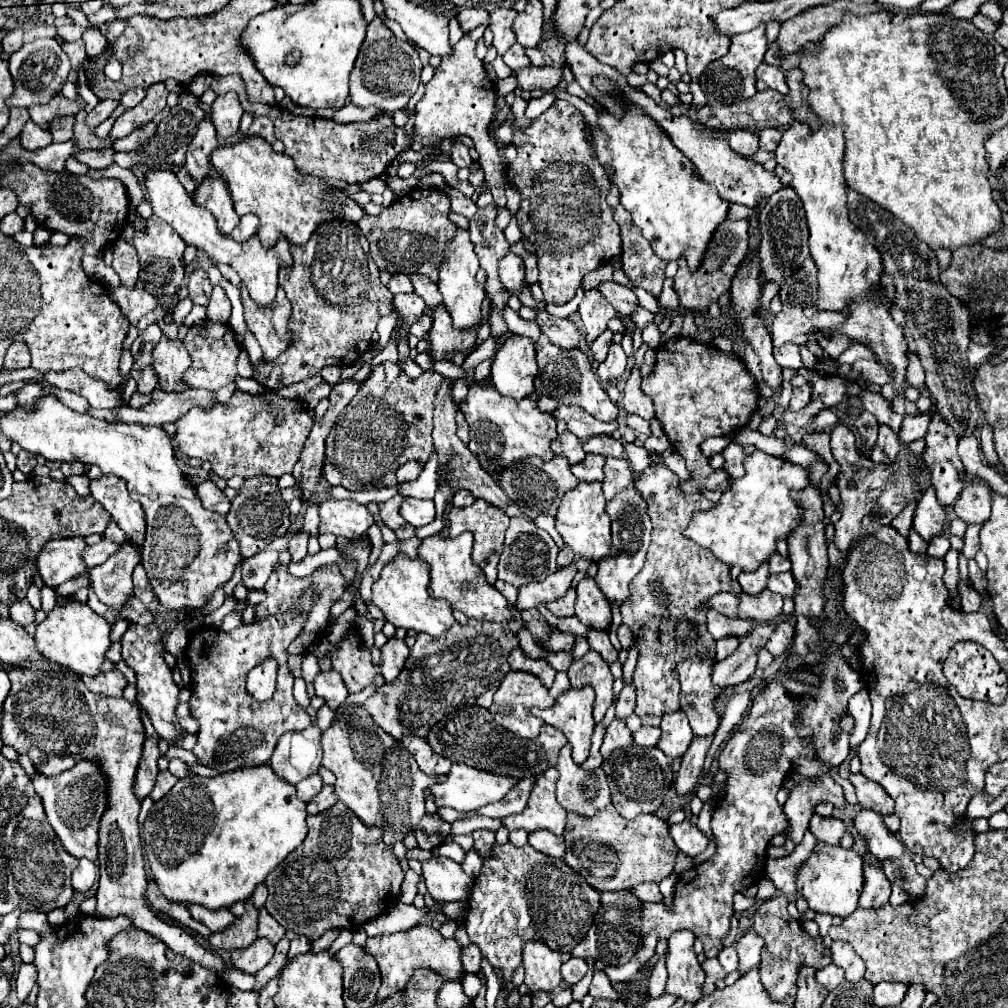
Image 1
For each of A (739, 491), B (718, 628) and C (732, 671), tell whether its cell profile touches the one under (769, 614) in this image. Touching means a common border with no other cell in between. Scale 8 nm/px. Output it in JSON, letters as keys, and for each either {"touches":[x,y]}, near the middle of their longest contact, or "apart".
{"A":"apart","B":{"touches":[747,618]},"C":{"touches":[764,623]}}

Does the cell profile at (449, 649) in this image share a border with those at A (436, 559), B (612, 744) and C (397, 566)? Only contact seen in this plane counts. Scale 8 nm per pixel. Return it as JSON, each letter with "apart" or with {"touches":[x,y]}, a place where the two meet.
{"A":{"touches":[488,620]},"B":"apart","C":{"touches":[437,638]}}

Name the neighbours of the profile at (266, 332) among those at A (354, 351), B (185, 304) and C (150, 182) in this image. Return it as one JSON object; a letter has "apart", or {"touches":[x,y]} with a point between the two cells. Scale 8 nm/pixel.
{"A":{"touches":[290,326]},"B":"apart","C":{"touches":[253,299]}}

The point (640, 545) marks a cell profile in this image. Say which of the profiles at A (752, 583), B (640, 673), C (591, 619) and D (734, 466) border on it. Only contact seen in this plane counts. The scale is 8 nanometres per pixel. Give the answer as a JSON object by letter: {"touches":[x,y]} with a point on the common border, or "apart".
{"A":"apart","B":{"touches":[649,542]},"C":{"touches":[601,591]},"D":"apart"}

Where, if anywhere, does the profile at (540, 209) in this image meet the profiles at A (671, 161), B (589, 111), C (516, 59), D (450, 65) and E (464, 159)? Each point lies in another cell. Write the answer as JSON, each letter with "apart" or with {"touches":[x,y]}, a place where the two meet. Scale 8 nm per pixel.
{"A":{"touches":[592,146]},"B":{"touches":[576,107]},"C":"apart","D":{"touches":[505,176]},"E":"apart"}

